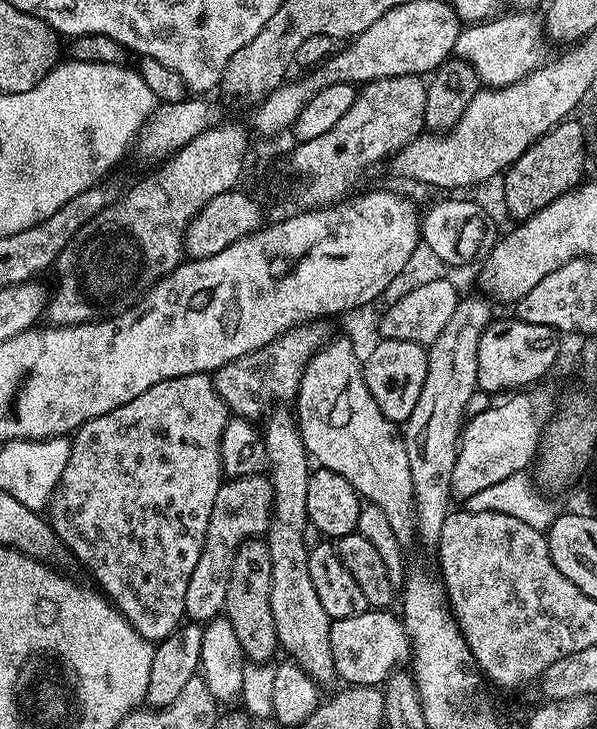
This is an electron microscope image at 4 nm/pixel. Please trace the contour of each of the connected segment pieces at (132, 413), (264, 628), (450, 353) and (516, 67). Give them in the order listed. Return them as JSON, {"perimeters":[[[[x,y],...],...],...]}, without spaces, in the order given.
{"perimeters":[[[[195,372],[150,386],[146,394],[138,394],[138,398],[130,398],[130,402],[98,418],[86,421],[71,437],[70,458],[66,462],[66,470],[62,470],[60,485],[56,487],[56,493],[50,501],[51,531],[55,539],[57,536],[62,543],[68,544],[69,550],[92,571],[99,591],[115,605],[119,615],[127,621],[133,633],[139,636],[141,641],[162,641],[175,632],[185,619],[186,586],[190,586],[190,574],[194,574],[194,566],[198,566],[198,554],[202,554],[202,546],[206,542],[206,526],[210,526],[210,510],[214,510],[214,498],[218,498],[218,490],[225,479],[220,451],[222,450],[222,436],[229,419],[230,409],[216,389],[215,379],[203,372]]],[[[257,538],[243,544],[236,552],[234,566],[230,570],[230,586],[226,586],[223,615],[227,616],[237,635],[237,644],[249,661],[268,660],[278,652],[276,623],[270,610],[271,577],[272,563],[267,543]]],[[[470,298],[466,304],[457,303],[450,322],[446,322],[446,330],[442,330],[433,344],[427,345],[426,382],[422,382],[422,394],[418,394],[418,402],[402,428],[406,454],[410,458],[410,478],[414,482],[418,532],[423,539],[425,537],[432,542],[439,541],[442,522],[446,522],[450,511],[448,503],[454,500],[452,475],[464,411],[472,395],[478,392],[476,358],[480,341],[476,336],[482,336],[491,320],[486,301]]],[[[532,14],[499,15],[461,29],[453,53],[469,64],[476,78],[489,89],[504,88],[522,80],[546,61],[545,21]]]]}

